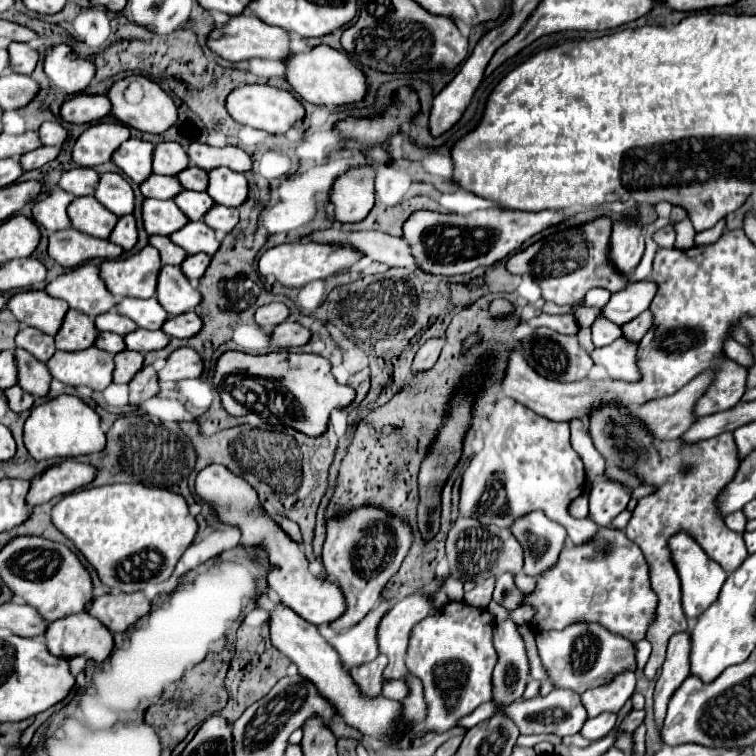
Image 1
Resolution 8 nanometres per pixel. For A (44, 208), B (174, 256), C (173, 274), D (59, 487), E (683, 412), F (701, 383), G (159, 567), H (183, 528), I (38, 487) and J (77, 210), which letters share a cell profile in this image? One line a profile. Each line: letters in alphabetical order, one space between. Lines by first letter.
A
B
C
D I
E F
G H
J

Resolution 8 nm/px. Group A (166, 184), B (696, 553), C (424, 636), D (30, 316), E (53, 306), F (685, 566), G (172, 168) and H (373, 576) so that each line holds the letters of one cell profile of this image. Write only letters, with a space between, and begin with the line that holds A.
A
B F
C
D E
G
H

